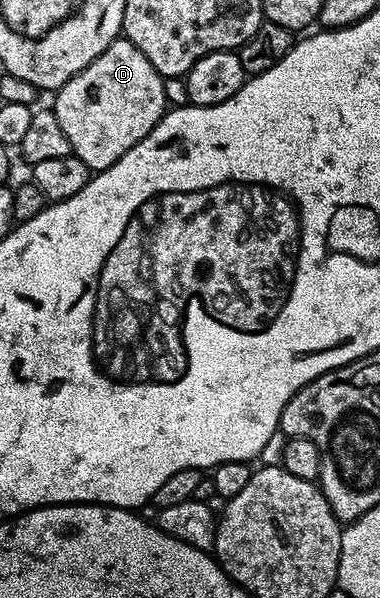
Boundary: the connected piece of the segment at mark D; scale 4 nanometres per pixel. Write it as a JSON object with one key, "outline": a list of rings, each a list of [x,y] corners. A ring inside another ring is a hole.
{"outline":[[[118,38],[93,63],[71,77],[54,95],[54,114],[70,142],[71,151],[93,172],[107,170],[145,138],[167,111],[166,81],[153,68],[145,54],[131,41]]]}

